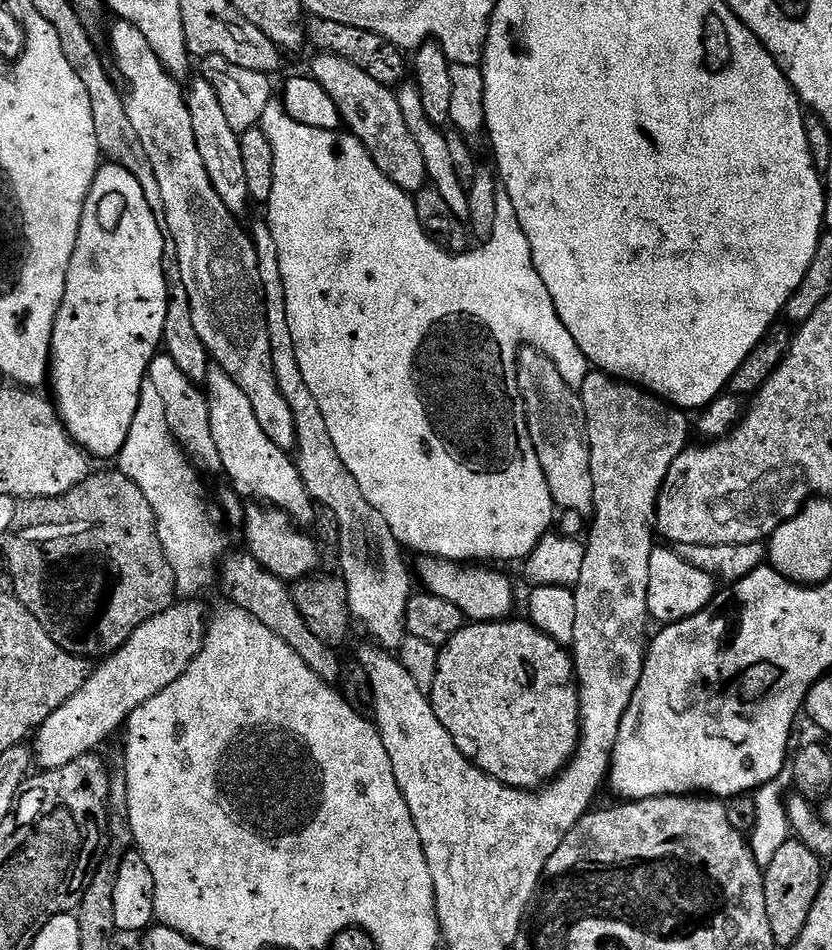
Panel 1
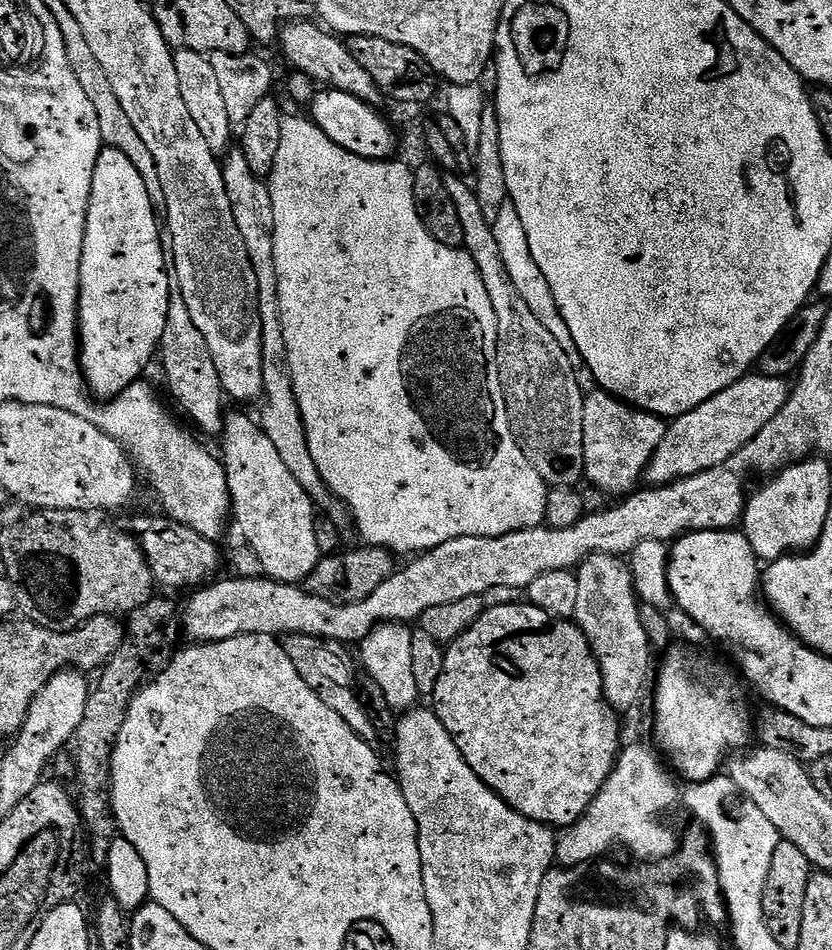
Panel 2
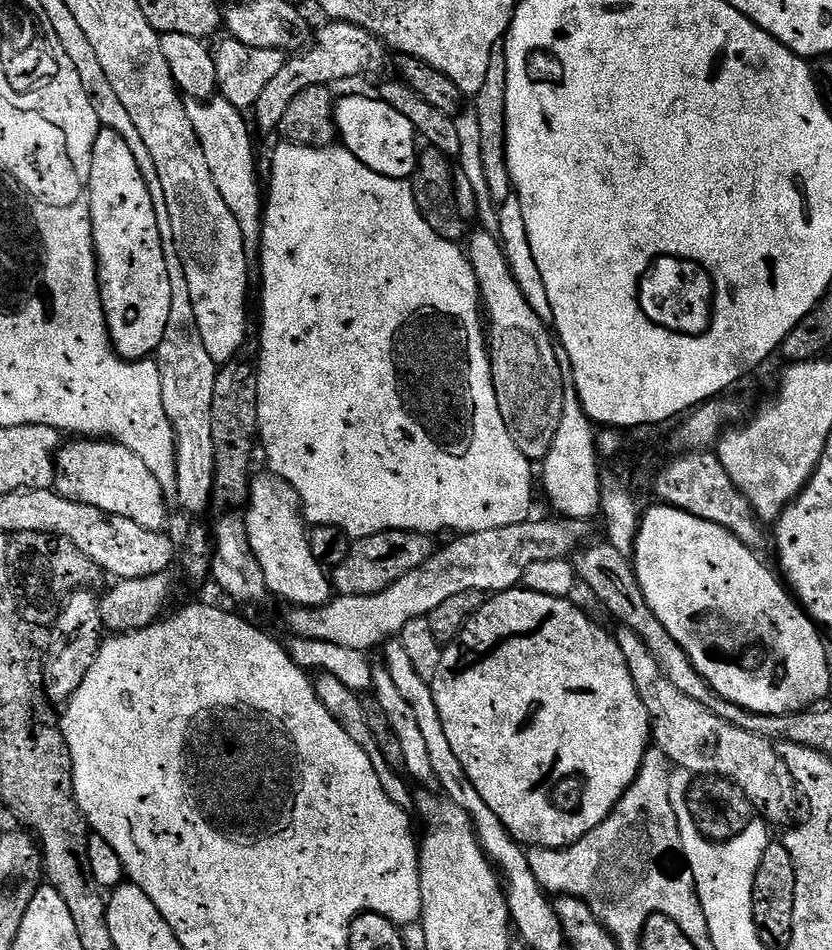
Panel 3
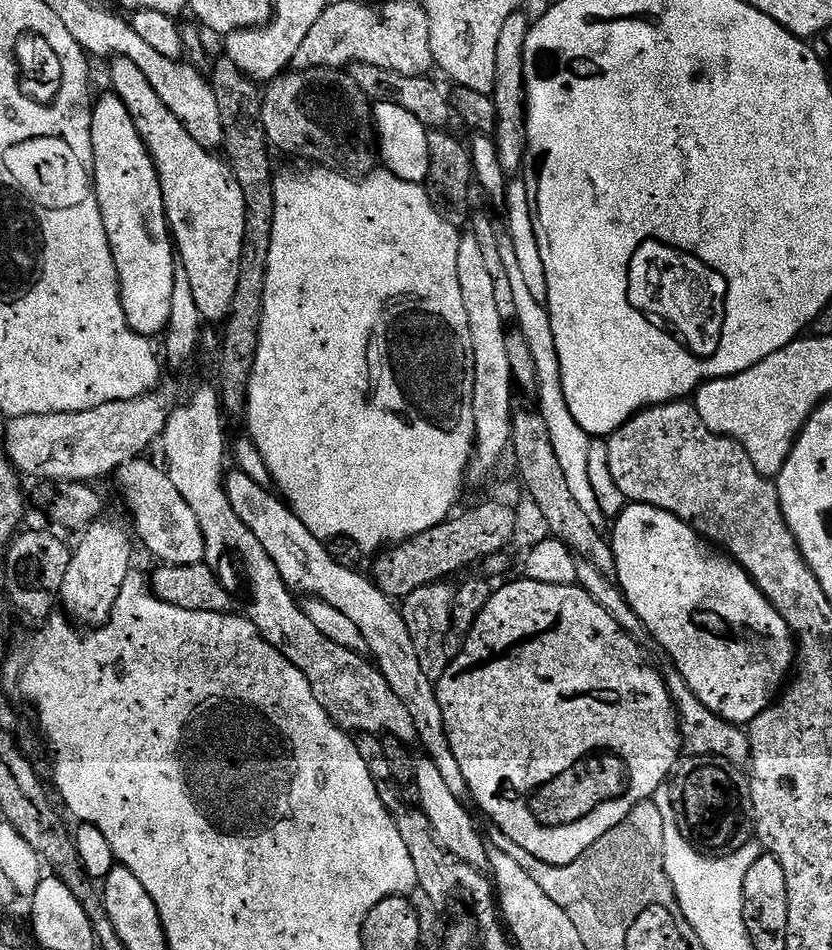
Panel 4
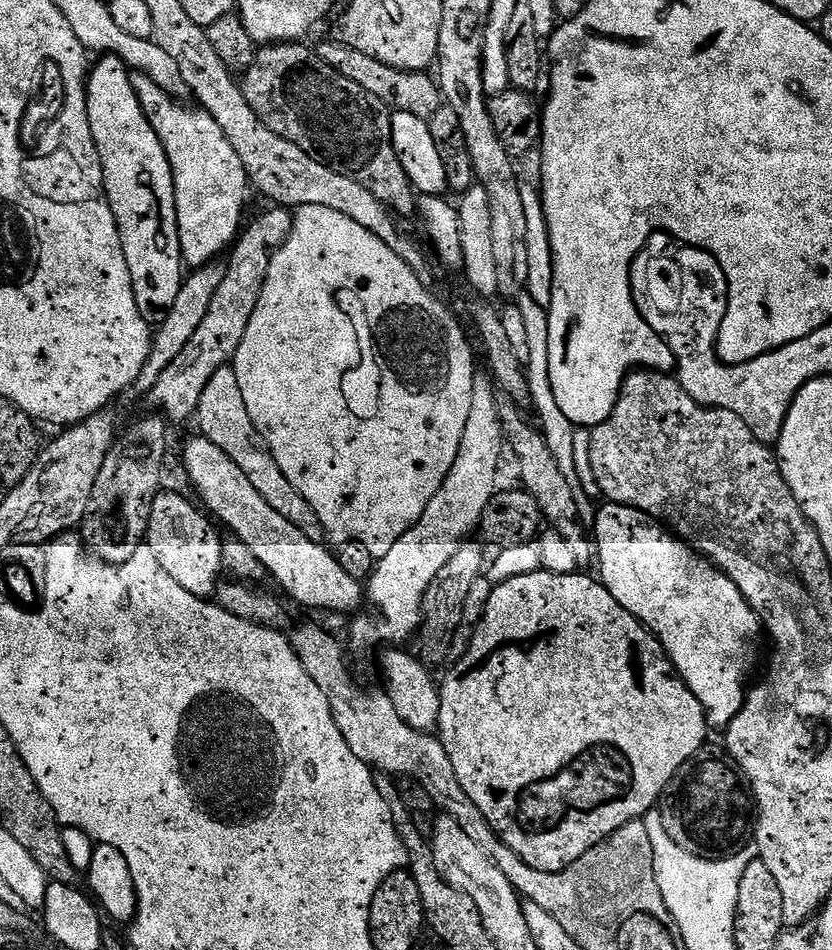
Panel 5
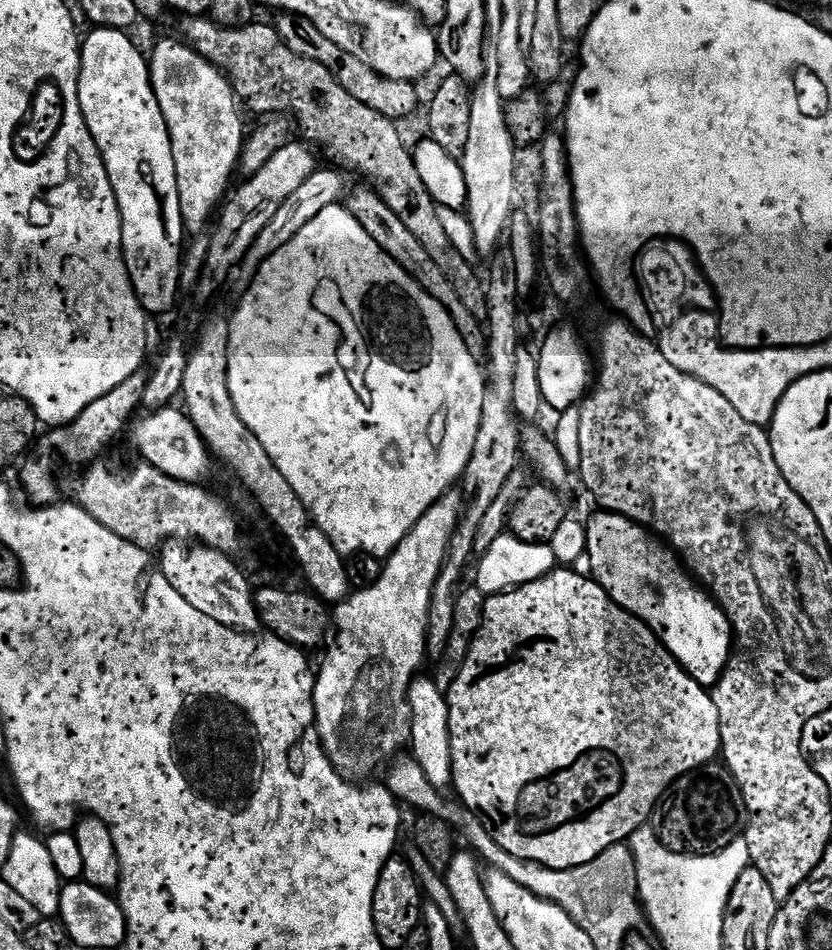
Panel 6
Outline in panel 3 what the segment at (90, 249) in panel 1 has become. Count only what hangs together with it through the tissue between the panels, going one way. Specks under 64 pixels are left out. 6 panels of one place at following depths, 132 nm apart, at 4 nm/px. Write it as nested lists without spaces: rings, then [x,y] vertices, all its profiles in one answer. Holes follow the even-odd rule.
[[[101,128],[94,142],[88,201],[96,247],[96,274],[100,278],[100,297],[112,345],[122,360],[149,359],[162,342],[162,334],[166,334],[166,322],[170,319],[170,274],[162,254],[162,238],[158,234],[154,202],[150,202],[150,190],[142,178],[142,170],[138,170],[138,162],[134,162],[130,146],[126,146],[126,141],[109,128]]]

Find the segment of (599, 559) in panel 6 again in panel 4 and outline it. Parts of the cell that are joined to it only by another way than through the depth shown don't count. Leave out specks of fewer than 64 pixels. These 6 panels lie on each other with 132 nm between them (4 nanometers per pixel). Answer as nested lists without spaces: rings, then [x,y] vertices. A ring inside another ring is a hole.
[[[629,503],[611,526],[613,528],[612,536],[610,532],[610,543],[614,550],[614,562],[616,563],[614,579],[623,590],[626,602],[630,602],[634,614],[638,614],[638,618],[646,626],[646,630],[651,634],[652,639],[659,642],[661,649],[665,653],[668,651],[667,659],[676,665],[677,670],[682,674],[682,678],[686,678],[690,690],[694,690],[694,694],[698,698],[698,702],[702,702],[702,706],[706,706],[714,714],[718,714],[723,720],[731,724],[741,726],[751,724],[754,718],[758,718],[758,714],[766,711],[781,695],[782,689],[785,687],[786,681],[798,660],[795,639],[792,631],[788,629],[788,623],[782,618],[782,614],[778,614],[778,610],[774,610],[772,603],[764,597],[762,590],[758,590],[758,586],[749,578],[748,571],[741,564],[736,563],[727,554],[716,556],[717,549],[674,514],[670,514],[666,510],[658,510],[658,506]]]

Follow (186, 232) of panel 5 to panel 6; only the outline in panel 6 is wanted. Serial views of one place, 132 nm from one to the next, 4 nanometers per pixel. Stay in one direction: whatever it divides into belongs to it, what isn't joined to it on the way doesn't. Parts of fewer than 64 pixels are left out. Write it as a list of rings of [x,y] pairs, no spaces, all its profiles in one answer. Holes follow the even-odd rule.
[[[183,39],[158,41],[156,49],[150,52],[150,71],[154,94],[158,98],[158,106],[162,106],[162,118],[166,118],[166,126],[174,150],[178,202],[182,210],[184,227],[189,233],[200,234],[203,233],[200,231],[204,227],[205,229],[209,227],[214,213],[229,195],[230,185],[233,183],[232,175],[235,177],[238,172],[240,151],[243,150],[246,139],[246,128],[244,132],[244,124],[240,121],[241,109],[238,107],[236,94],[232,90],[232,81],[219,68],[215,68],[207,58],[198,55],[195,48]]]

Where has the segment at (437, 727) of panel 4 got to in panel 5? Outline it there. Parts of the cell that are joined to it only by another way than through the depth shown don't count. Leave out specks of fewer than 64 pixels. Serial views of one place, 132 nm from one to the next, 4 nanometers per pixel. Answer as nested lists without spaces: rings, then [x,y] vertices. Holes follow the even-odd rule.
[[[199,434],[193,436],[184,448],[184,468],[188,471],[189,482],[200,495],[199,503],[221,525],[224,523],[235,539],[250,546],[254,558],[262,562],[273,581],[276,579],[284,587],[290,599],[308,608],[321,608],[324,612],[348,612],[358,607],[360,600],[362,604],[361,581],[350,578],[350,574],[338,566],[335,555],[323,543],[306,538],[298,526],[293,526],[282,518],[282,514],[277,514],[263,500],[262,494],[250,486],[246,474],[242,474],[242,470],[229,456],[222,454],[214,442]]]

